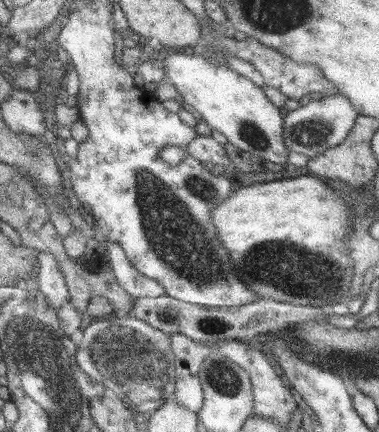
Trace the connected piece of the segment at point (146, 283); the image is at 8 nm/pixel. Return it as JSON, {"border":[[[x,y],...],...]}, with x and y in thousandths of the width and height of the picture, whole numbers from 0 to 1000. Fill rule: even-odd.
{"border":[[[280,556],[293,616],[314,655],[340,683],[359,692],[388,688],[430,688],[441,683],[435,667],[404,644],[372,632],[343,602],[332,576],[306,558]]]}

